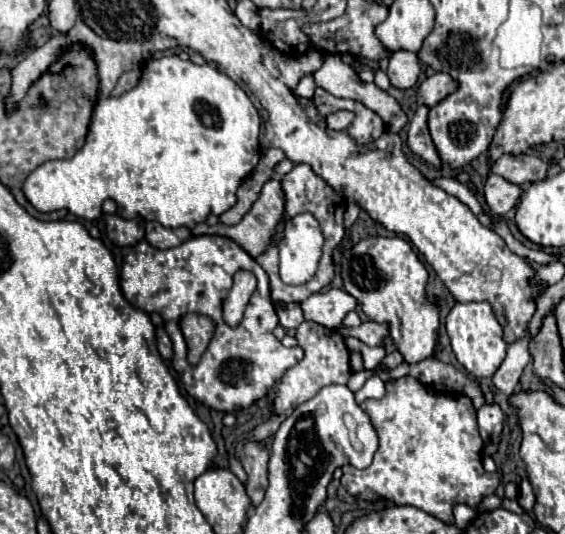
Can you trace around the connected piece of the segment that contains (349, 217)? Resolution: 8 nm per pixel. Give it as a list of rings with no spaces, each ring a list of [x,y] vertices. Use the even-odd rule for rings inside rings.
[[[351,202],[347,205],[345,214],[344,214],[345,229],[351,228],[351,226],[354,224],[355,220],[357,220],[360,211],[361,211],[361,208],[355,202]]]

